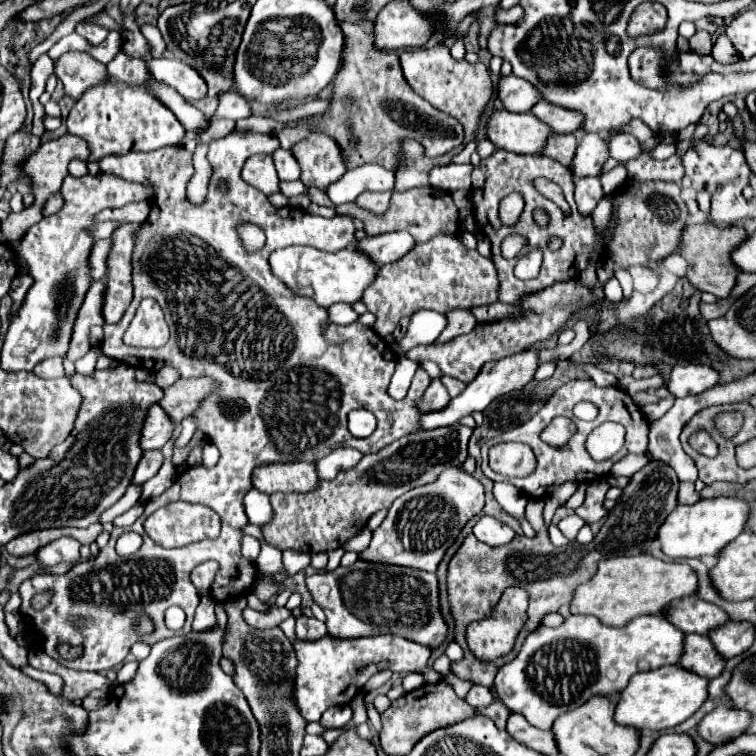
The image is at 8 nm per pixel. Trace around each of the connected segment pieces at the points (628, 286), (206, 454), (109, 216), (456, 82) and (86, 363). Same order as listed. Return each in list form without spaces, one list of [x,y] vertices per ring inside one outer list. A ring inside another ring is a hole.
[[[619,269],[614,276],[617,278],[621,287],[623,288],[623,299],[630,298],[630,294],[633,292],[633,281],[629,271],[625,269]]]
[[[206,442],[204,448],[202,448],[202,458],[204,458],[206,466],[214,466],[218,462],[218,448],[216,448],[216,444]]]
[[[132,202],[132,206],[122,206],[120,210],[104,210],[98,214],[98,222],[104,220],[120,220],[120,222],[144,222],[148,218],[150,204],[148,202]]]
[[[436,44],[432,48],[420,48],[420,50],[406,50],[400,54],[402,72],[410,88],[420,94],[424,100],[428,100],[438,110],[444,110],[446,114],[452,114],[456,120],[462,122],[466,136],[464,144],[476,138],[478,122],[494,94],[490,70],[482,64],[470,64],[470,62],[458,62],[450,56],[450,50],[442,44]]]
[[[92,348],[84,358],[76,360],[76,362],[74,362],[74,364],[76,364],[76,372],[80,372],[80,374],[92,374],[92,370],[94,370],[94,366],[96,366],[98,354],[100,354],[100,350]]]

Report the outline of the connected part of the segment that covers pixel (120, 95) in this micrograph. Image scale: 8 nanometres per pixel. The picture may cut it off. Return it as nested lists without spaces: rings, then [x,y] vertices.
[[[120,50],[116,58],[106,64],[106,72],[108,80],[88,88],[88,92],[84,92],[84,96],[80,96],[80,100],[72,106],[66,120],[68,132],[88,144],[90,162],[96,162],[108,154],[120,156],[134,150],[150,152],[162,146],[174,146],[184,138],[180,120],[148,90],[152,76],[146,72],[144,62],[132,60]]]

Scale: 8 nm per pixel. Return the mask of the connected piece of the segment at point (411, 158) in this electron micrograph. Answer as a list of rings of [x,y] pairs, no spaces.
[[[404,142],[404,162],[400,170],[396,170],[396,190],[410,190],[416,186],[430,186],[430,170],[434,166],[446,166],[452,162],[452,158],[464,148],[464,144],[456,150],[450,150],[448,154],[440,158],[426,158],[424,150],[418,142]]]

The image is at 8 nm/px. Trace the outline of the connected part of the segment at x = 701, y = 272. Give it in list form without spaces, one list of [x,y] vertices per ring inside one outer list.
[[[696,224],[686,226],[682,234],[682,256],[688,260],[688,280],[702,292],[710,292],[718,298],[726,298],[740,274],[740,270],[734,266],[730,254],[734,248],[738,248],[748,238],[748,232],[742,226],[726,226],[718,228],[712,224]]]

